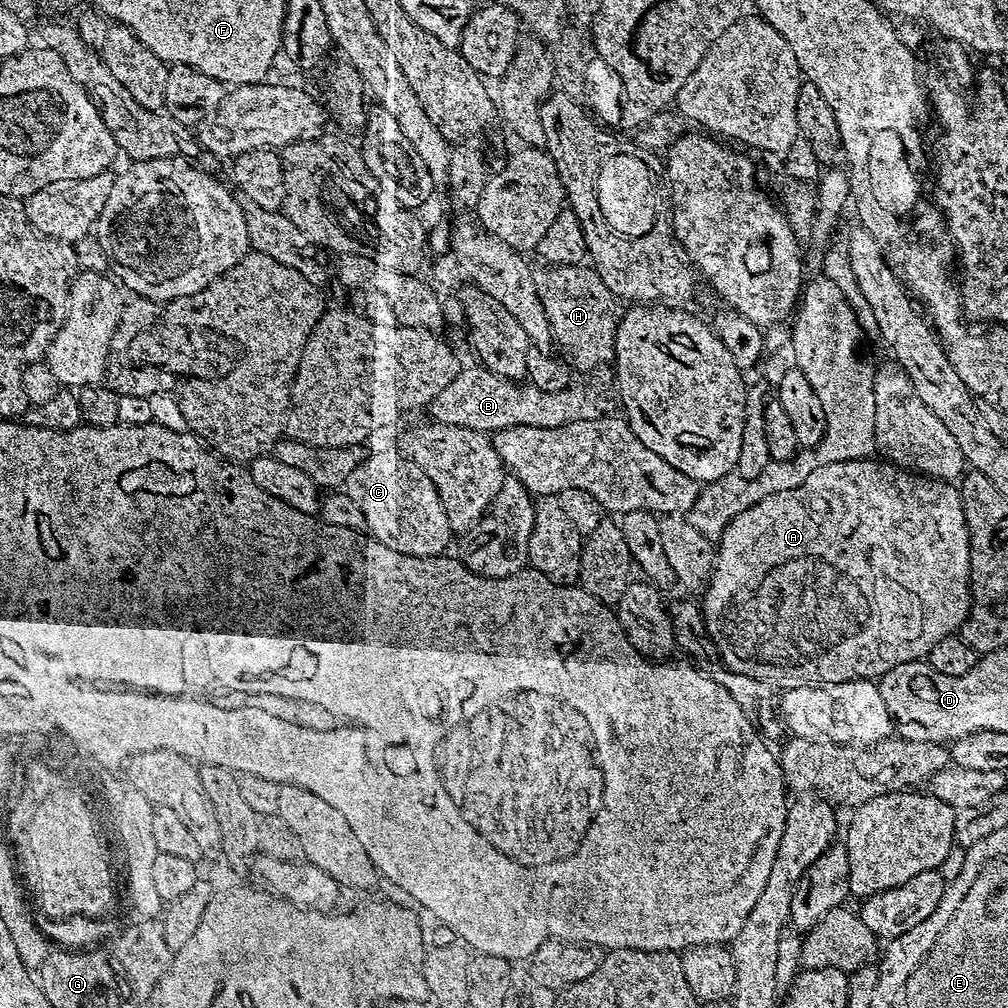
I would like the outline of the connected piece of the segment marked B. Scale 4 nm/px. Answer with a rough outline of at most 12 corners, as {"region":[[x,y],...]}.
{"region":[[459,369],[435,423],[493,434],[602,416],[588,388],[556,392]]}

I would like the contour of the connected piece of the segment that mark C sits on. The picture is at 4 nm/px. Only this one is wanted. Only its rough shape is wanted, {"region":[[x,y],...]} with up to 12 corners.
{"region":[[395,453],[344,485],[365,528],[402,556],[443,555],[452,528]]}

